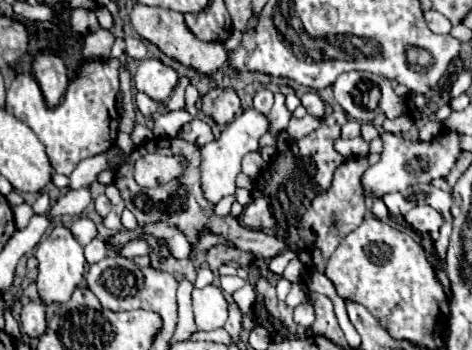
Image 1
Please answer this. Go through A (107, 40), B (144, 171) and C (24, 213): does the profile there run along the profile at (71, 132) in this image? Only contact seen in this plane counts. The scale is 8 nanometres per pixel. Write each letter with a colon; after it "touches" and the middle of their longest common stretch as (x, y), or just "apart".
A: touches (96, 57)
B: apart
C: apart

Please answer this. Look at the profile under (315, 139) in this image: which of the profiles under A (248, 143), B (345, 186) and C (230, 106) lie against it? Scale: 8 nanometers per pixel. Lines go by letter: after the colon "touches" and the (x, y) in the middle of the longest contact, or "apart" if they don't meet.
A: apart
B: touches (333, 176)
C: apart

